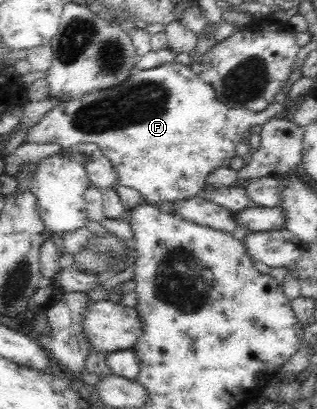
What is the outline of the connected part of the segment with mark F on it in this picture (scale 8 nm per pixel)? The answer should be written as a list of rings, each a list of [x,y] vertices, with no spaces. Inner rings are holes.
[[[174,62],[162,64],[162,66],[157,66],[156,68],[150,68],[150,70],[132,71],[130,77],[117,86],[91,91],[89,94],[82,95],[81,98],[71,99],[66,103],[62,103],[60,106],[56,106],[56,108],[50,110],[34,127],[27,130],[25,142],[47,145],[55,143],[60,145],[63,151],[78,144],[92,143],[98,146],[103,156],[106,156],[112,164],[114,173],[116,173],[117,185],[120,184],[120,186],[123,185],[126,186],[126,188],[134,188],[134,190],[137,190],[140,193],[142,202],[152,204],[168,203],[184,198],[192,198],[200,193],[202,186],[204,186],[206,179],[213,170],[229,166],[230,160],[235,157],[235,148],[238,143],[242,141],[242,137],[246,134],[246,131],[255,125],[262,126],[268,122],[270,118],[277,117],[282,107],[282,104],[278,104],[274,101],[272,105],[268,106],[268,108],[260,112],[260,114],[255,114],[250,110],[232,110],[216,99],[214,90],[202,82],[196,74],[193,74],[190,67]]]

